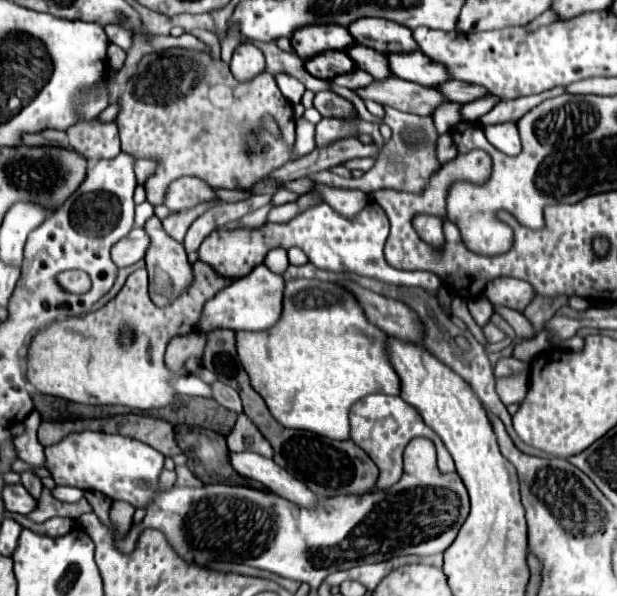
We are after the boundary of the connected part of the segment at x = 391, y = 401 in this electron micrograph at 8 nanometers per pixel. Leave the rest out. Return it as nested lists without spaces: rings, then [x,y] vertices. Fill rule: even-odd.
[[[380,392],[368,394],[366,398],[358,400],[350,408],[348,418],[350,418],[350,440],[356,442],[356,446],[360,446],[364,452],[368,452],[368,456],[376,462],[376,466],[380,470],[380,476],[378,476],[378,482],[376,482],[378,490],[390,488],[392,484],[396,484],[400,480],[404,448],[416,436],[430,438],[436,444],[440,472],[454,472],[454,460],[452,460],[450,452],[442,446],[442,440],[436,436],[436,432],[432,428],[428,428],[424,424],[418,410],[410,404],[404,404],[404,400],[400,396],[386,396],[386,394],[380,394]]]

